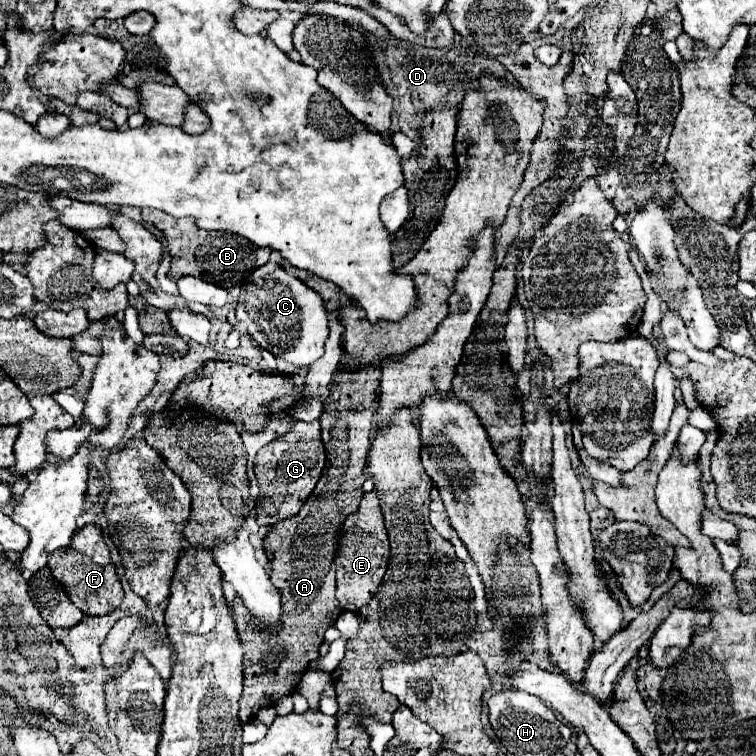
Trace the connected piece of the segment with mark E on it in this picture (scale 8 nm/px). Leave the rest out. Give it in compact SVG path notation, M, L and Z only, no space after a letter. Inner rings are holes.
M370 491L362 497L360 509L352 515L346 517L338 541L338 553L336 553L336 597L340 605L346 611L358 613L360 607L364 607L372 595L376 593L386 567L388 567L388 557L390 557L390 543L386 537L386 527L384 527L384 517L378 505L378 495L376 491Z

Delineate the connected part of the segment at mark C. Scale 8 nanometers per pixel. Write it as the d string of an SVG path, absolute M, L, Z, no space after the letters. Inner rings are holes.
M276 263L262 265L244 281L236 305L236 317L240 323L246 323L248 333L262 349L276 353L274 357L284 357L298 367L310 367L324 355L328 315L322 297Z

